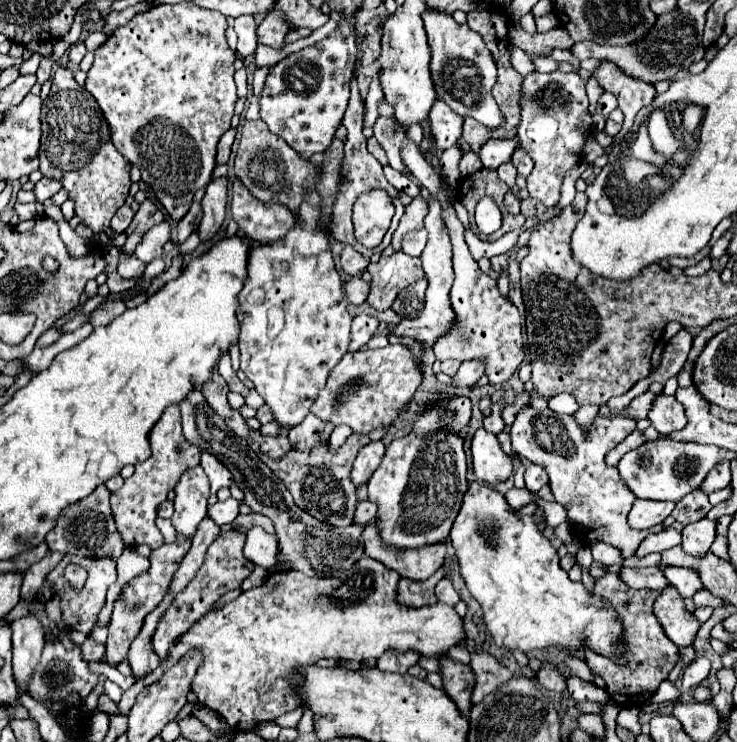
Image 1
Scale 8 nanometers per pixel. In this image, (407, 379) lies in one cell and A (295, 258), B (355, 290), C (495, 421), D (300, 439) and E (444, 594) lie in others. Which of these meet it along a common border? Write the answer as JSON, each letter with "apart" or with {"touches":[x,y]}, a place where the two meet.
{"A":{"touches":[325,382]},"B":"apart","C":"apart","D":{"touches":[323,419]},"E":"apart"}

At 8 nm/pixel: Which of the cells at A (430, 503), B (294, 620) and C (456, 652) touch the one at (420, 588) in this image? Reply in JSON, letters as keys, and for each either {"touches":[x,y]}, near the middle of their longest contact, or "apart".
{"A":"apart","B":{"touches":[407,604]},"C":"apart"}

